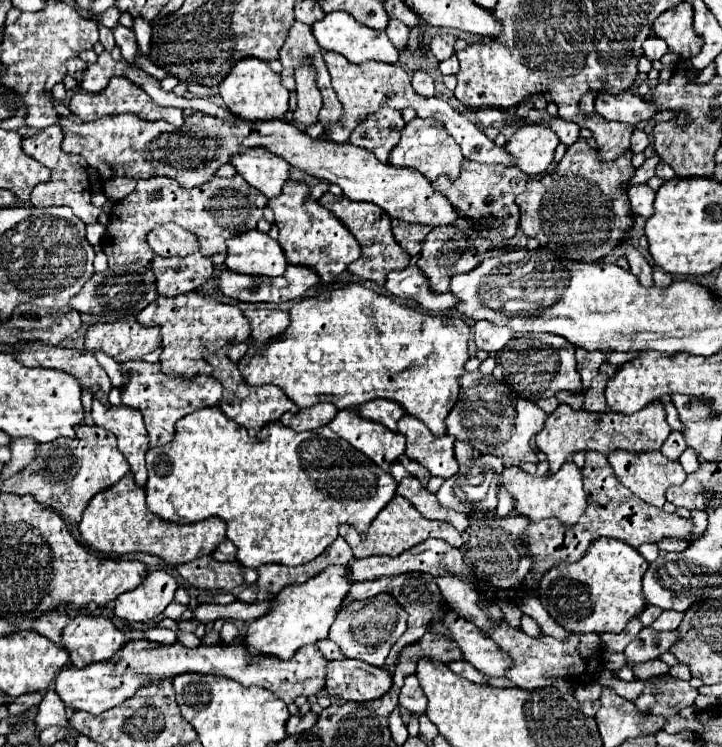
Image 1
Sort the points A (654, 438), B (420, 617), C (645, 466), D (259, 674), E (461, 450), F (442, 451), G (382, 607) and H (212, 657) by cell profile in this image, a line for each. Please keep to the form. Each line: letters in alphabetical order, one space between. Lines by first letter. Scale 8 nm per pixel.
A
B
C
D H
E
F
G

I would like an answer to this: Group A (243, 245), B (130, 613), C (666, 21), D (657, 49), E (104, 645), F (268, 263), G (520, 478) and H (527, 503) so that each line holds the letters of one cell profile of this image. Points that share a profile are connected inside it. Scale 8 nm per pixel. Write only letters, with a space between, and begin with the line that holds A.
A F
B
C
D
E
G H

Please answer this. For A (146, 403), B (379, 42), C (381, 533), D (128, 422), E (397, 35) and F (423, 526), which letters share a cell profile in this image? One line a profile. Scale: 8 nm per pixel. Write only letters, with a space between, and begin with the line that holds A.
A
B
C F
D
E

